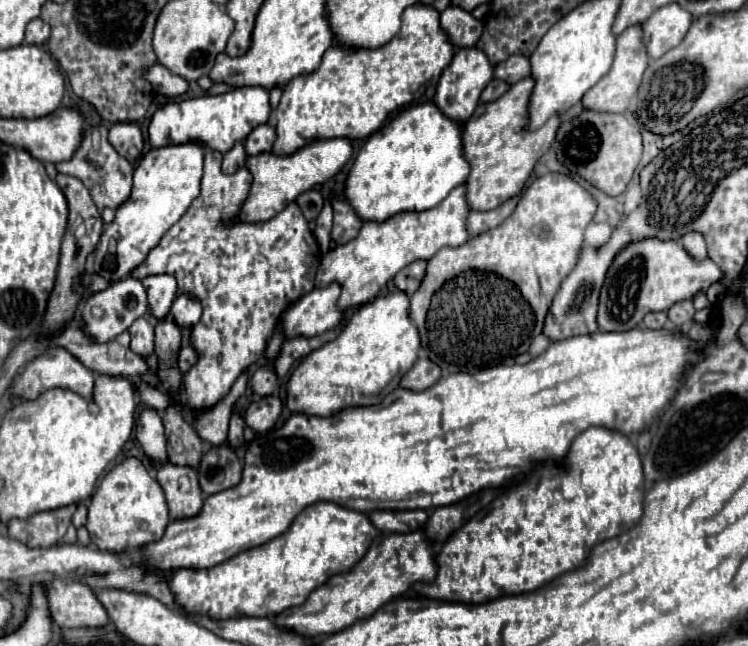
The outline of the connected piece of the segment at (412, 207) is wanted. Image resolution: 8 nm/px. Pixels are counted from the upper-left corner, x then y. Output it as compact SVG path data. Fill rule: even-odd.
M433 102L409 106L387 122L367 138L345 180L345 198L353 206L355 214L363 222L385 222L401 212L423 212L435 208L455 186L463 184L469 174L469 164L463 158L461 132L463 124L447 118Z

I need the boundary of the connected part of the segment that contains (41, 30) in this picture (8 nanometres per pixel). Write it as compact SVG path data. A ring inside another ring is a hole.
M35 18L35 20L31 20L27 24L23 44L37 44L37 46L41 46L43 42L47 42L47 38L49 38L49 26L41 18Z

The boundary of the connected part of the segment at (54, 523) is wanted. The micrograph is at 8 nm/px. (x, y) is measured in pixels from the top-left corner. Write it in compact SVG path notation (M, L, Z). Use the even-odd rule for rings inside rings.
M75 504L49 512L39 512L27 520L11 520L7 524L7 534L29 548L49 548L63 538L71 524L73 512Z

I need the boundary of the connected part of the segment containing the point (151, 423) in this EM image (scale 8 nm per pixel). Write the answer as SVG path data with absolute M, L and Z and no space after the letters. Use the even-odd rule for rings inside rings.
M145 408L137 420L137 440L143 446L143 452L157 464L163 464L167 458L167 436L163 432L163 422L157 410Z

